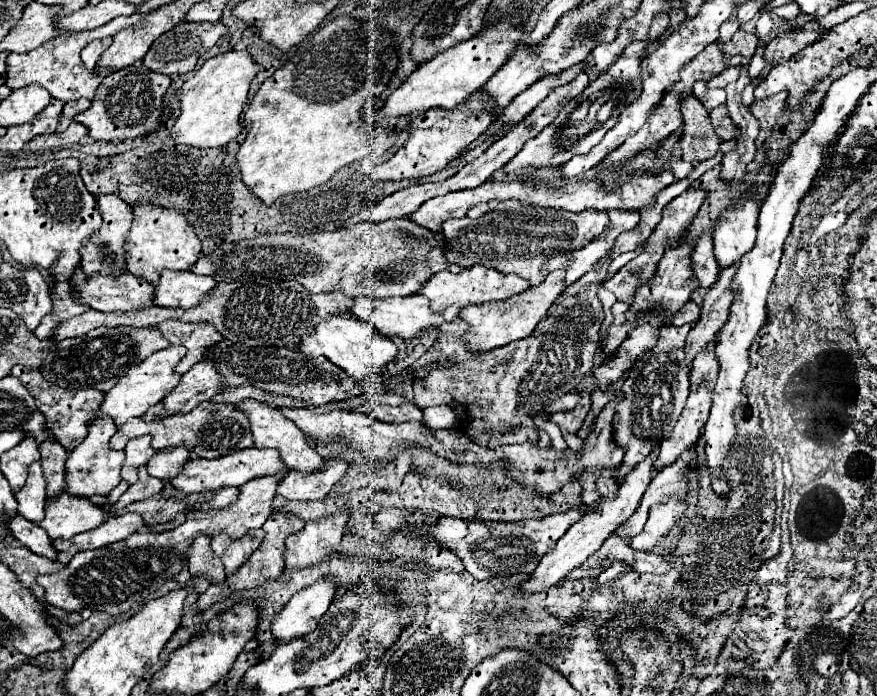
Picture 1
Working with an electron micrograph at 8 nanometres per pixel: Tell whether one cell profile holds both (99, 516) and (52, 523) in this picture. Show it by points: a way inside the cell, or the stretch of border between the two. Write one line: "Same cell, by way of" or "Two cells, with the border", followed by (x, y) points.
Same cell, by way of (54, 529)

